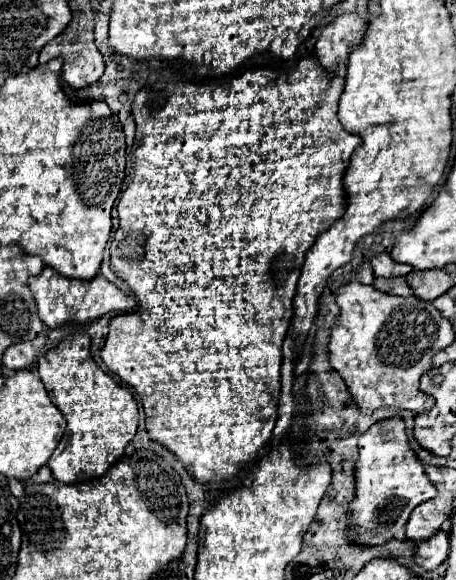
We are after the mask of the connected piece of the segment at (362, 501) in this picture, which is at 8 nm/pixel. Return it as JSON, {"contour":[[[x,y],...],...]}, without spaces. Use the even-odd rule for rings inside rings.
{"contour":[[[401,418],[373,424],[359,438],[359,458],[355,472],[355,500],[349,504],[347,540],[359,546],[381,546],[393,538],[405,538],[405,524],[415,506],[437,496],[423,464],[411,450]]]}

